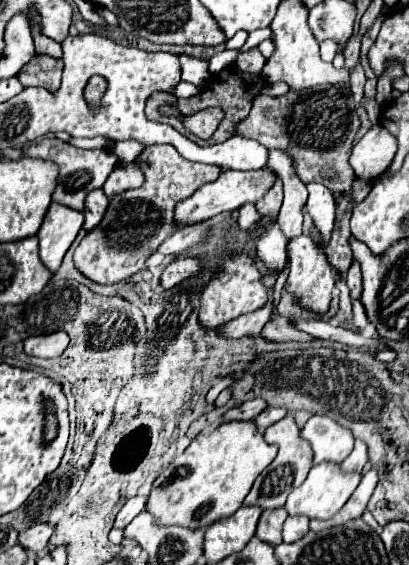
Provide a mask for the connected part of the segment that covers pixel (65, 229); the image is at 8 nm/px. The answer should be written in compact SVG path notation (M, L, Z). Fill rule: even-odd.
M51 204L39 228L39 258L49 272L57 272L69 246L83 226L83 214L63 204Z

